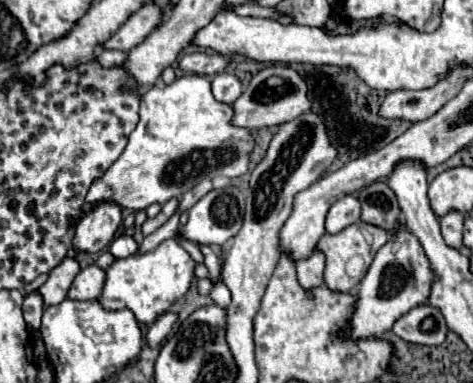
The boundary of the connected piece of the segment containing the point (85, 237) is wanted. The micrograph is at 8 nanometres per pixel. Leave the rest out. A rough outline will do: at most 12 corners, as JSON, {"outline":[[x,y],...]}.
{"outline":[[99,204],[75,228],[77,252],[107,248],[121,224],[121,208]]}

